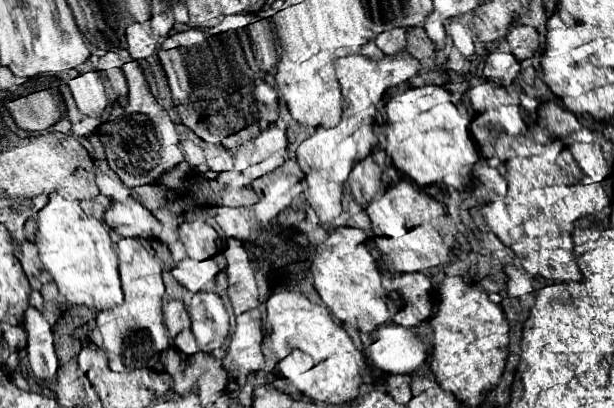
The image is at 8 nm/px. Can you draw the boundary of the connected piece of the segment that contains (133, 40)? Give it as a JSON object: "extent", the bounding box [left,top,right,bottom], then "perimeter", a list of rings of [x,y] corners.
{"extent":[126,23,156,61],"perimeter":[[[150,23],[130,25],[126,29],[126,41],[128,41],[128,53],[136,61],[150,57],[154,53],[154,49],[156,49],[156,39],[152,37]]]}

